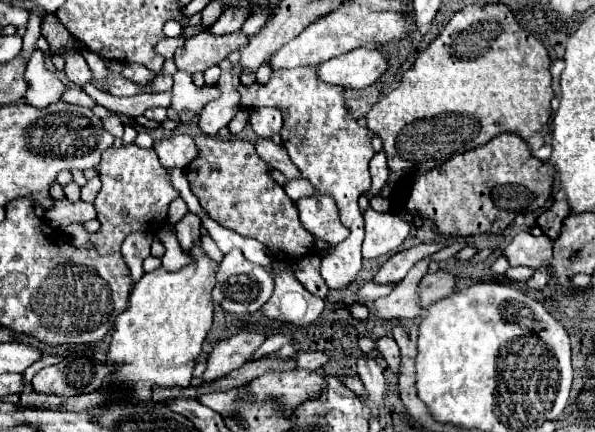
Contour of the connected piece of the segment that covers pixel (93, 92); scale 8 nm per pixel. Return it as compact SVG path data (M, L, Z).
M87 83L83 87L91 99L95 99L97 105L103 105L105 109L113 111L113 113L121 113L121 115L127 115L127 117L139 117L143 115L143 111L147 107L169 107L169 101L171 101L171 91L167 93L143 93L143 95L133 95L133 97L115 97L115 95L109 95L109 93L103 93L99 91L93 83Z

